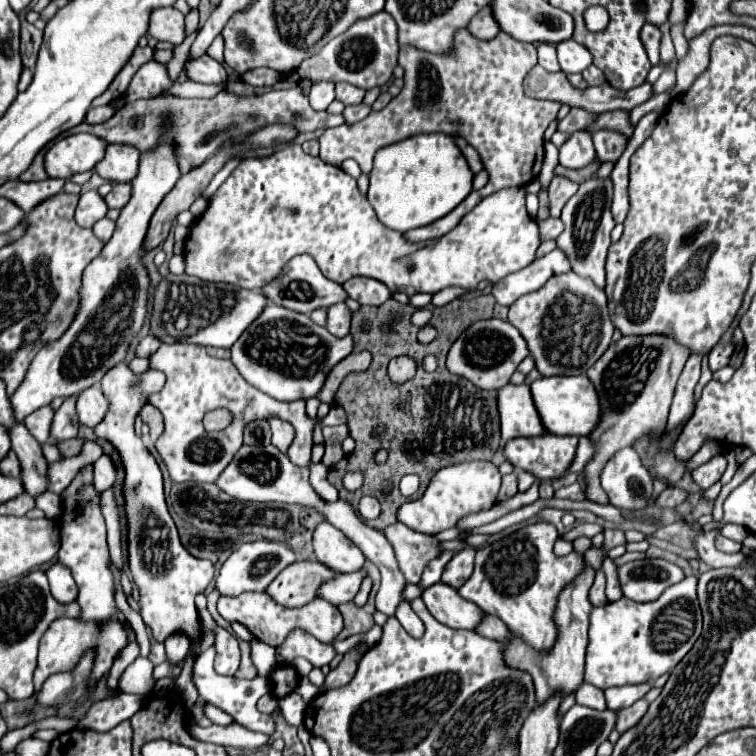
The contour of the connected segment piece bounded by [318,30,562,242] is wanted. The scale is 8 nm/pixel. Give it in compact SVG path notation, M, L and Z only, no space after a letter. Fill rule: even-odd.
M468 30L456 32L456 52L450 56L430 56L416 48L400 48L398 64L404 68L404 88L390 100L380 112L370 112L362 122L342 124L324 130L320 140L320 158L326 164L340 166L346 158L360 164L368 174L372 158L378 148L396 144L422 132L444 132L448 136L460 136L476 148L484 170L488 172L488 184L480 190L472 190L460 206L448 216L404 234L408 242L426 242L448 234L466 212L470 212L482 198L504 190L520 188L538 178L544 158L544 132L550 122L556 120L560 102L528 98L522 90L524 70L537 64L534 44L514 40L505 32L498 32L492 40L478 40ZM496 56L522 56L518 66L508 62L496 62Z

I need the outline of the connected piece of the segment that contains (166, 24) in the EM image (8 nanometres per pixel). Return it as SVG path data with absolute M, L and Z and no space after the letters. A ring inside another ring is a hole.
M158 8L150 16L148 34L156 40L166 40L170 44L180 44L186 38L184 14L176 8Z

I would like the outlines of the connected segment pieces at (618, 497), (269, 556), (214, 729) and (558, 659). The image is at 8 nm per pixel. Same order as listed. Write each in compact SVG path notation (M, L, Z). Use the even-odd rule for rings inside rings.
M632 448L616 452L604 464L600 486L616 508L642 510L652 496L652 478Z
M256 540L256 542L242 544L222 564L216 578L216 588L220 590L220 594L228 594L228 596L236 596L242 592L264 592L270 586L270 582L292 562L296 562L296 554L282 542Z
M232 722L226 726L212 724L210 728L200 728L200 726L192 724L190 732L192 732L192 736L198 736L198 740L220 744L220 746L234 746L234 748L240 748L246 752L258 750L264 744L268 744L268 740L270 740L268 736L264 736L260 732L252 732L238 722Z
M588 568L588 572L584 572L584 576L580 576L580 580L576 580L576 584L570 584L560 594L560 604L556 606L556 624L560 624L560 640L556 642L556 648L552 652L544 652L538 656L538 652L532 652L532 648L522 644L520 640L512 638L512 642L508 642L506 662L532 674L534 684L536 684L538 704L544 704L546 700L550 700L556 694L568 696L568 694L576 692L578 686L584 682L588 626L590 626L590 612L594 608L588 598L588 590L590 590L592 582L594 582L594 572L592 572L592 568Z

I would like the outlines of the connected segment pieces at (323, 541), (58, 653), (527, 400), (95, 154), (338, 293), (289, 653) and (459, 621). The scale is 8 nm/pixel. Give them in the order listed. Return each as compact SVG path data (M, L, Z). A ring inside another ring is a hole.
M320 522L314 530L314 554L334 572L358 572L364 564L364 554L352 544L338 528L328 522Z
M60 618L56 622L50 624L50 628L46 630L46 634L40 640L40 654L38 654L38 668L34 672L34 686L36 690L40 688L40 684L56 672L66 672L72 670L76 666L76 660L84 654L84 650L94 650L96 652L96 666L94 666L94 674L92 674L92 684L96 684L106 670L110 670L114 658L122 652L122 648L126 648L128 638L130 638L132 626L130 622L120 622L120 620L108 620L108 624L102 626L94 626L94 624L82 624L80 620L72 620L72 618Z
M506 384L498 390L498 410L502 424L502 440L508 442L520 436L544 436L548 430L544 428L540 414L534 406L532 392L528 384L514 386Z
M74 134L62 138L46 152L46 172L52 178L64 180L78 172L88 172L104 158L106 148L108 142L92 134Z
M308 254L294 256L288 262L288 266L284 268L282 276L276 278L276 280L272 280L270 284L266 284L262 292L270 298L270 302L280 304L280 306L290 308L290 310L296 310L296 312L302 312L302 314L310 314L312 310L322 308L322 306L328 308L328 306L332 306L336 302L344 302L348 298L346 290L340 284L336 284L336 282L332 282L332 280L328 280L328 278L322 276L318 264Z
M304 630L290 632L290 636L284 640L282 646L276 648L276 658L280 662L292 662L296 656L306 658L312 666L326 666L336 656L336 650L332 644L324 644L310 636Z
M444 582L426 588L422 592L422 600L430 614L450 628L474 630L482 618L482 610L474 602L464 600L458 590Z

